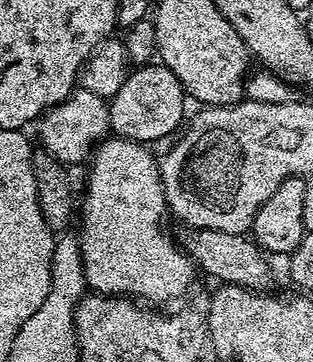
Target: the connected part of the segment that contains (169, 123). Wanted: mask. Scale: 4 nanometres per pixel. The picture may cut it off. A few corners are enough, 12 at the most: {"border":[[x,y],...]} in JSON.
{"border":[[154,61],[108,100],[114,136],[153,145],[186,118],[179,77]]}

